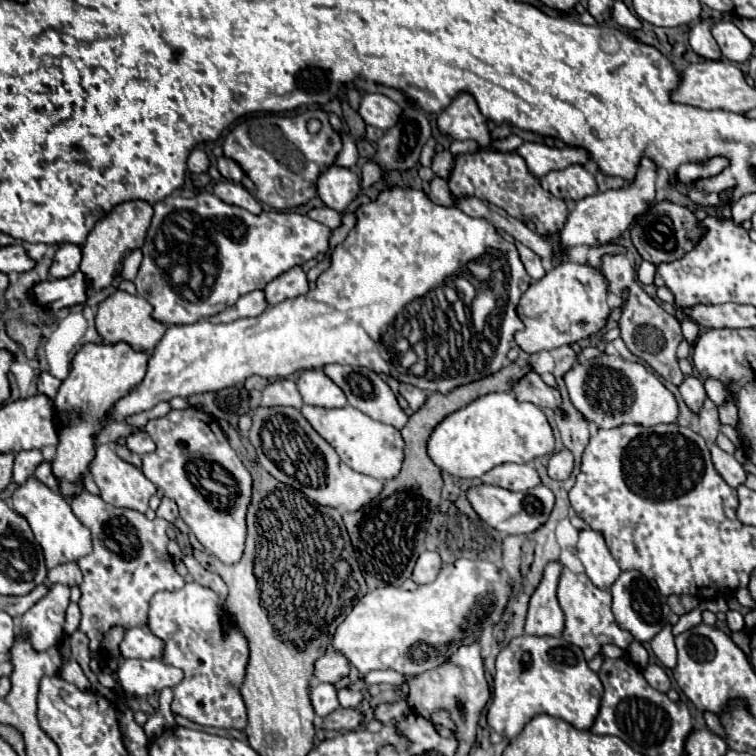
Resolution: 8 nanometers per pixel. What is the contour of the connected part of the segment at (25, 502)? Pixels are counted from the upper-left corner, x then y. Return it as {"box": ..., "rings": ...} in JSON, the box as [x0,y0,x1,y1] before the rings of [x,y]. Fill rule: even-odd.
{"box":[11,477,91,569],"rings":[[[31,477],[27,485],[19,487],[13,493],[11,503],[15,513],[25,517],[27,523],[31,525],[35,539],[43,549],[47,569],[53,569],[55,565],[61,565],[61,563],[77,561],[79,557],[85,557],[91,553],[91,531],[73,515],[69,501],[65,501],[65,497],[59,491],[51,491],[41,481]]]}

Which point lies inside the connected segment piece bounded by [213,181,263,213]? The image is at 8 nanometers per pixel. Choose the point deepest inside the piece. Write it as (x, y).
(233, 193)

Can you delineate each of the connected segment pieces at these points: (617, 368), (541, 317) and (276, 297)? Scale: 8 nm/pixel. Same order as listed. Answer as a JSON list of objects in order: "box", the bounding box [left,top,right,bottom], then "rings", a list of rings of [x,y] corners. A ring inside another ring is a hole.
[{"box":[565,355,679,429],"rings":[[[601,355],[597,359],[579,361],[567,375],[565,385],[573,405],[601,429],[619,427],[623,423],[631,425],[659,425],[675,423],[679,417],[679,407],[673,393],[643,365],[629,363],[621,357]]]},{"box":[515,261,611,353],"rings":[[[567,261],[549,269],[543,279],[529,285],[515,309],[525,325],[523,331],[515,333],[519,349],[525,353],[549,351],[561,345],[577,343],[599,331],[607,323],[611,311],[607,305],[607,287],[609,285],[603,273],[589,265]]]},{"box":[265,267,309,305],"rings":[[[295,267],[295,269],[289,269],[287,273],[281,273],[279,277],[275,277],[275,281],[271,281],[267,287],[265,287],[265,295],[267,295],[267,301],[271,305],[277,305],[289,297],[299,297],[303,293],[307,293],[309,287],[307,287],[307,277],[303,273],[301,267]]]}]

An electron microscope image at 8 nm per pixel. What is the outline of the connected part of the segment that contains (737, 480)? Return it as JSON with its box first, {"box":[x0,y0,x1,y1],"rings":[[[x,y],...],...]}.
{"box":[711,445,745,487],"rings":[[[711,445],[711,459],[713,459],[715,471],[727,481],[727,485],[737,487],[737,485],[745,483],[745,471],[743,471],[741,463],[733,455],[725,453],[717,445]]]}

